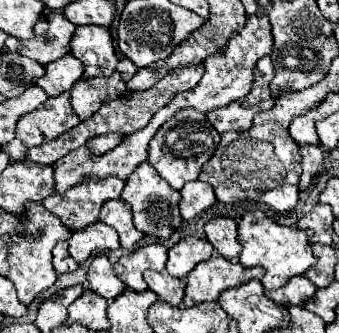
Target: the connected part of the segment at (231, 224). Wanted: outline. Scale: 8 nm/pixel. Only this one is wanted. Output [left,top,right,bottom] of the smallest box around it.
[205,218,241,260]

